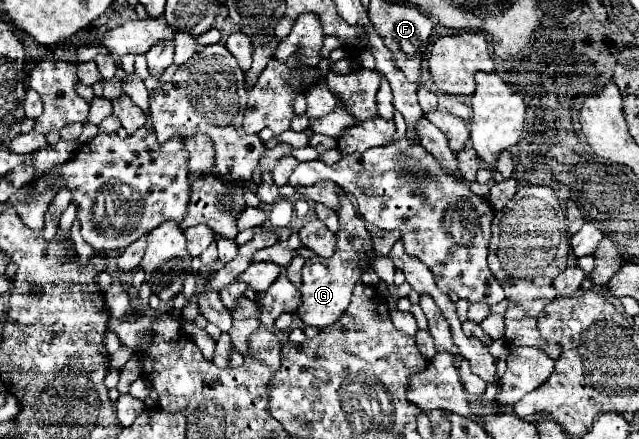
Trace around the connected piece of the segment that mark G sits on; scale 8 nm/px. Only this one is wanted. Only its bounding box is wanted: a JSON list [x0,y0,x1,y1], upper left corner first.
[298,196,376,328]

